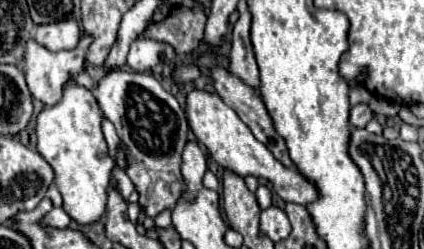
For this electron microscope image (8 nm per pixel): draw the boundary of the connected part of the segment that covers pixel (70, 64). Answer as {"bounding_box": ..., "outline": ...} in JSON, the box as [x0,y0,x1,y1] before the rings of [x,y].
{"bounding_box":[24,36,92,106],"outline":[[[82,36],[76,50],[62,50],[62,52],[50,52],[50,50],[44,50],[40,44],[36,44],[34,40],[28,42],[26,46],[26,60],[24,60],[24,76],[26,76],[26,84],[32,92],[32,96],[36,100],[40,100],[44,106],[54,106],[62,100],[62,92],[64,92],[64,86],[70,82],[70,78],[76,78],[82,68],[84,68],[84,52],[88,48],[88,42],[92,38],[88,36]]]}

